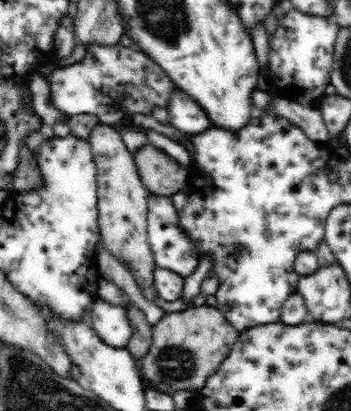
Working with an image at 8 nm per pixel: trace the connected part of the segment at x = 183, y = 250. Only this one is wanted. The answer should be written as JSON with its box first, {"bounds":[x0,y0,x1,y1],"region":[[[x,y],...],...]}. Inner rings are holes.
{"bounds":[147,194,199,277],"region":[[[151,194],[148,199],[147,222],[148,242],[156,266],[166,268],[182,277],[193,274],[197,270],[197,264],[199,264],[199,254],[193,242],[185,235],[185,232],[182,232],[181,225],[179,225],[179,216],[175,207],[173,207],[173,203],[171,203],[171,198]]]}

